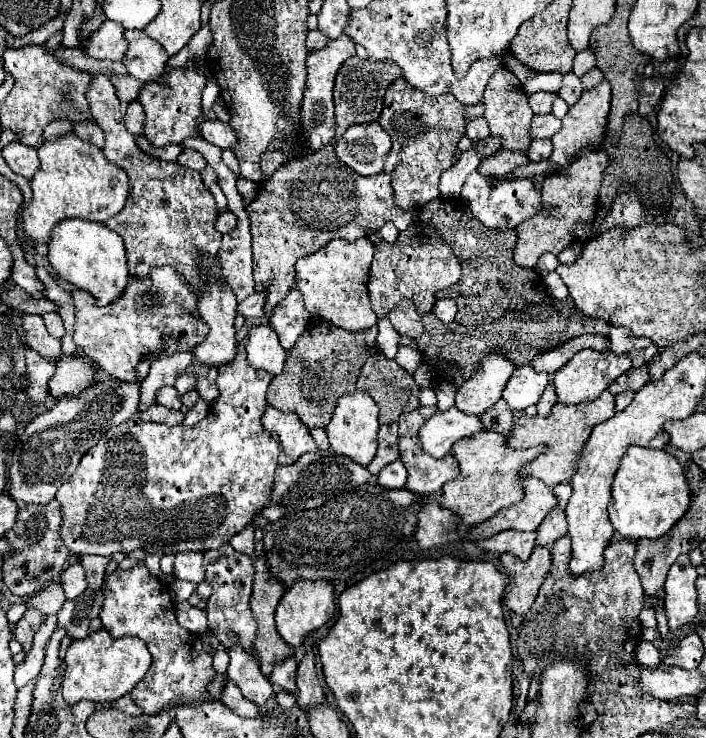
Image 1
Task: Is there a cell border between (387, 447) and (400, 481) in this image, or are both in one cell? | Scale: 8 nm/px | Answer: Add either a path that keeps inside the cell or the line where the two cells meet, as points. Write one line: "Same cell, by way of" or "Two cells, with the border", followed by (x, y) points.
Two cells, with the border (375, 478), (380, 474), (380, 471), (382, 469), (386, 468), (386, 465), (389, 465), (391, 462), (394, 462), (396, 461), (396, 459), (400, 458)

